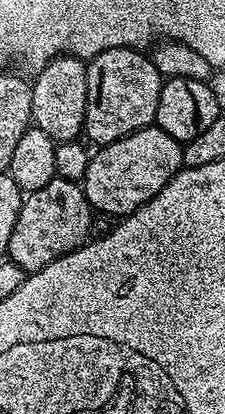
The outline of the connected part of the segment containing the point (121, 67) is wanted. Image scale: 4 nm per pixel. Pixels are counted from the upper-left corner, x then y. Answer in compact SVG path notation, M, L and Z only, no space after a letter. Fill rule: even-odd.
M114 48L97 54L87 64L87 101L82 135L92 145L112 144L155 124L163 77L150 55L138 48Z

